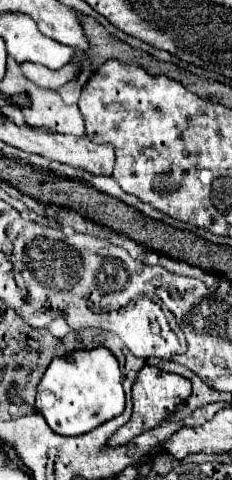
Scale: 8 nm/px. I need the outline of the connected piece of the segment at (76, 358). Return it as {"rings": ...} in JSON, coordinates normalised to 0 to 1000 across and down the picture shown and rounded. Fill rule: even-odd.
{"rings":[[[466,725],[319,729],[310,738],[233,746],[164,800],[155,854],[198,871],[207,888],[267,908],[371,904],[440,879],[526,863],[534,808],[509,750]]]}

